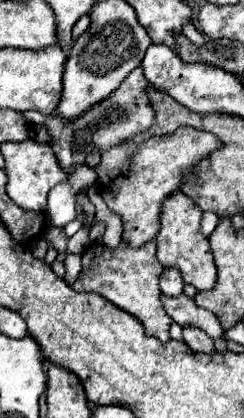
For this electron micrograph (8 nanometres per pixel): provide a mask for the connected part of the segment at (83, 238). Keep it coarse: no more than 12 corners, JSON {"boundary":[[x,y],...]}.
{"boundary":[[89,228],[69,238],[67,252],[83,254],[89,246]]}

